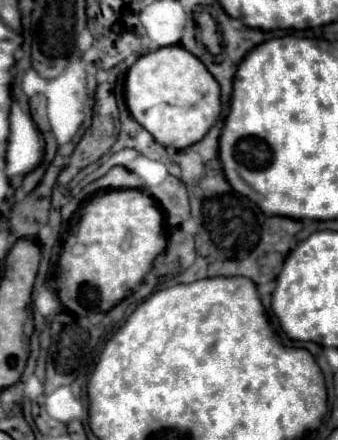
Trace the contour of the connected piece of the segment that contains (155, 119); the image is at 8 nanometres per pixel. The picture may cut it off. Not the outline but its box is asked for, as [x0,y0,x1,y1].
[126,45,220,149]

